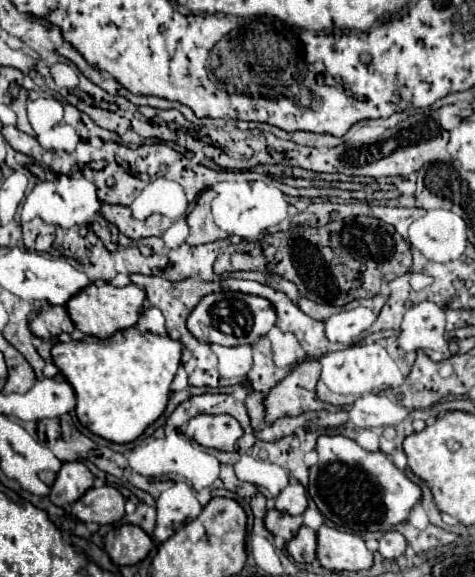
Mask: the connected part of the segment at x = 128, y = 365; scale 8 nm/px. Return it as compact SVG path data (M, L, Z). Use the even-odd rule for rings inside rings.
M136 327L120 329L114 335L100 339L94 335L86 335L82 341L68 341L56 343L52 347L52 361L54 365L66 375L70 385L76 391L76 417L78 421L88 427L94 435L100 435L114 443L130 443L138 435L144 433L148 425L152 425L164 411L170 399L170 385L180 367L182 359L182 343L170 339L168 335L154 335L142 333Z

